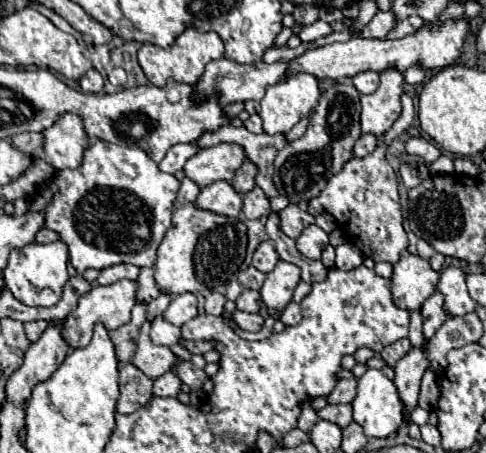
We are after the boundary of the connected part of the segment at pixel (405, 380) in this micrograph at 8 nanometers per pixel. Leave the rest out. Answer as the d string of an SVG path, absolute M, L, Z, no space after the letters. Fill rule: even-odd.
M424 347L420 349L410 349L404 359L400 359L394 367L394 385L398 389L400 401L404 403L404 423L410 425L410 413L414 411L418 403L418 389L420 389L420 379L424 371L428 369L428 357L424 355Z

